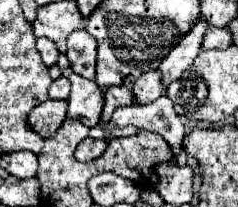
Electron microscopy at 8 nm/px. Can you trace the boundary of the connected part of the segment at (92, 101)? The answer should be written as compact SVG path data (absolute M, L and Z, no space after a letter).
M65 54L59 56L57 66L61 68L63 76L71 82L71 96L69 96L69 116L75 116L85 126L91 128L91 124L97 124L101 120L101 112L105 106L105 94L99 88L95 80L87 80L79 74L75 74L69 66L69 60Z

